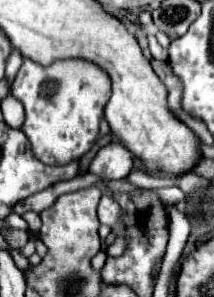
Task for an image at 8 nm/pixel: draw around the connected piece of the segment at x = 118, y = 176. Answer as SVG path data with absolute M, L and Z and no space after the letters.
M107 144L89 164L89 172L103 180L123 180L133 168L133 156L123 144Z

